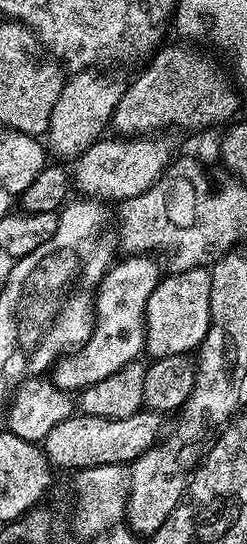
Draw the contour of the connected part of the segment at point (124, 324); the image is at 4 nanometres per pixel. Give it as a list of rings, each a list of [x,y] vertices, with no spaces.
[[[124,256],[121,262],[113,261],[104,278],[100,289],[96,291],[94,321],[92,335],[83,345],[63,355],[51,367],[50,381],[60,390],[81,392],[88,386],[98,384],[106,376],[112,376],[126,364],[139,359],[145,353],[144,348],[144,317],[146,304],[150,300],[150,292],[158,288],[162,271],[155,257]]]

